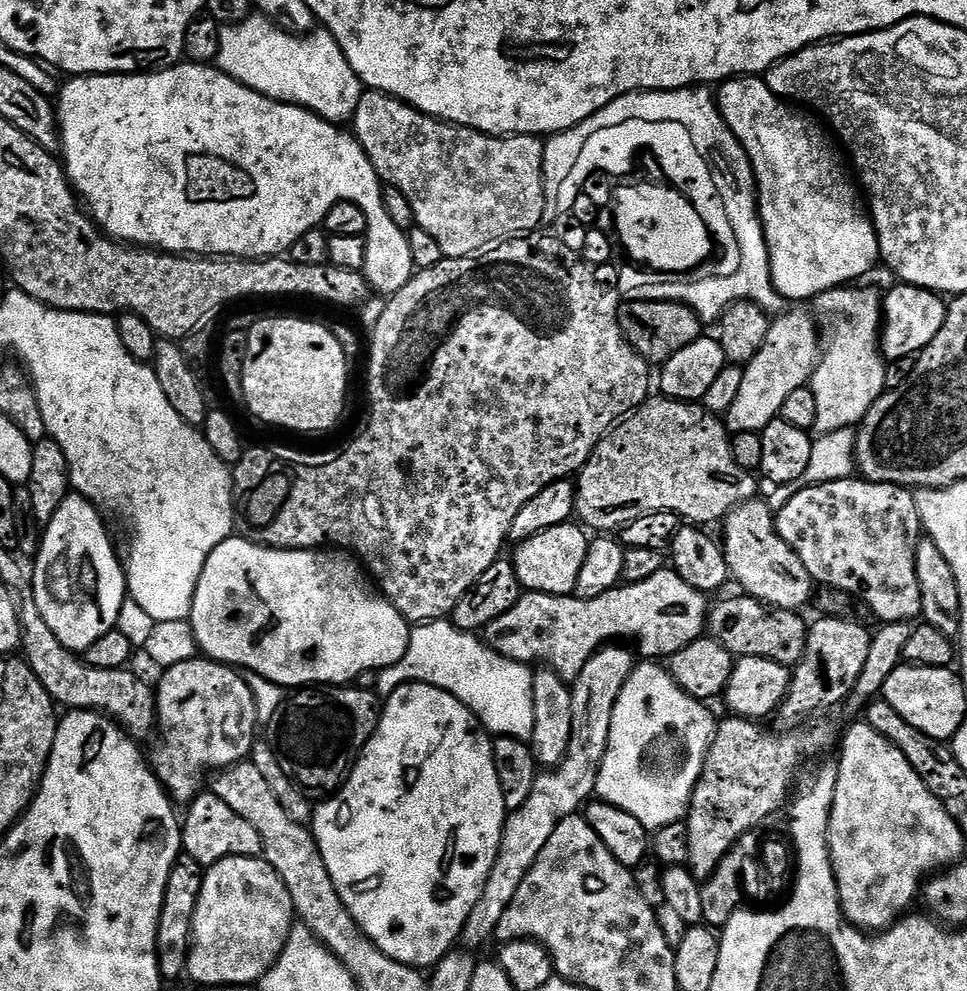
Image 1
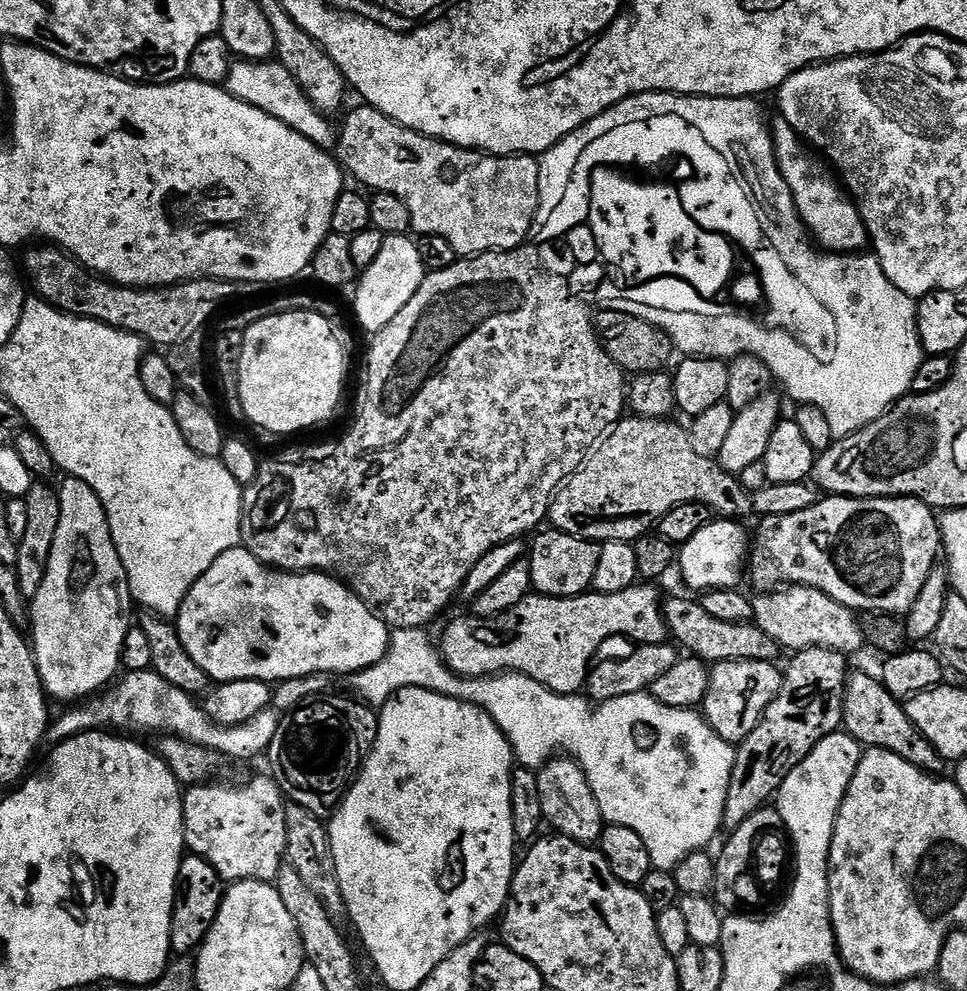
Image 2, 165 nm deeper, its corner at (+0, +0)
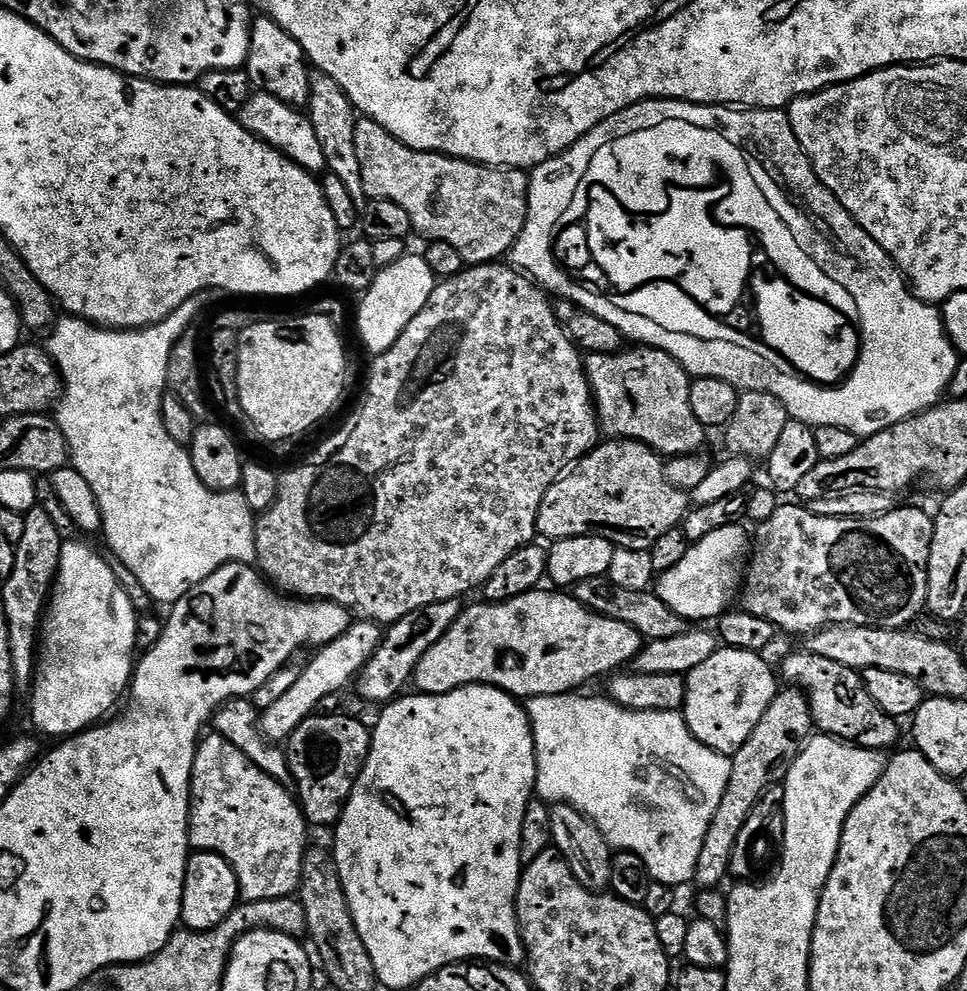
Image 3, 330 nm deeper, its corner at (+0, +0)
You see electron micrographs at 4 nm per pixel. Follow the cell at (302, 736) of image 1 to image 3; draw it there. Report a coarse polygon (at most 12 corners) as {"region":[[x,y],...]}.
{"region":[[307,716],[286,742],[309,825],[340,820],[372,745],[352,716]]}

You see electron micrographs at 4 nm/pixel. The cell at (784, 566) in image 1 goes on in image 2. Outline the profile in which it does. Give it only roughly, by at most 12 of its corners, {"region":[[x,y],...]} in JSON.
{"region":[[806,584],[752,600],[784,650],[865,647],[857,613]]}

